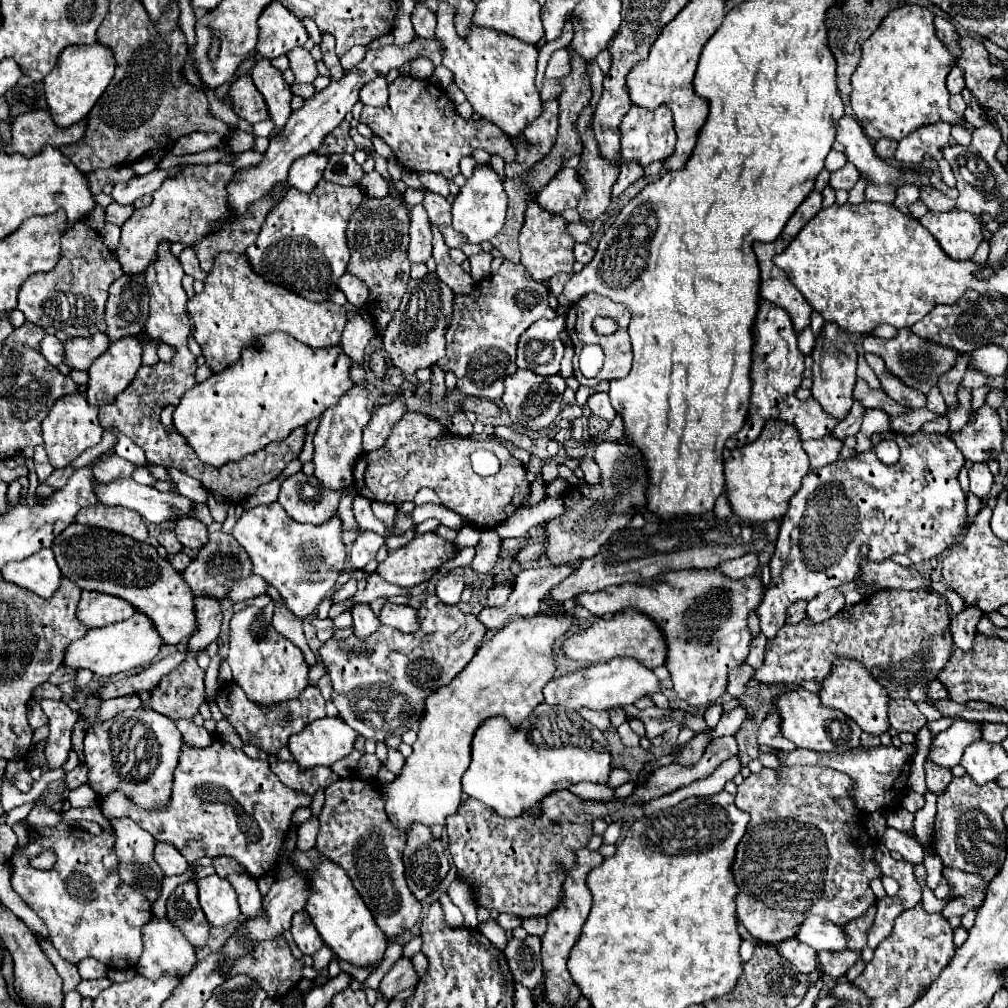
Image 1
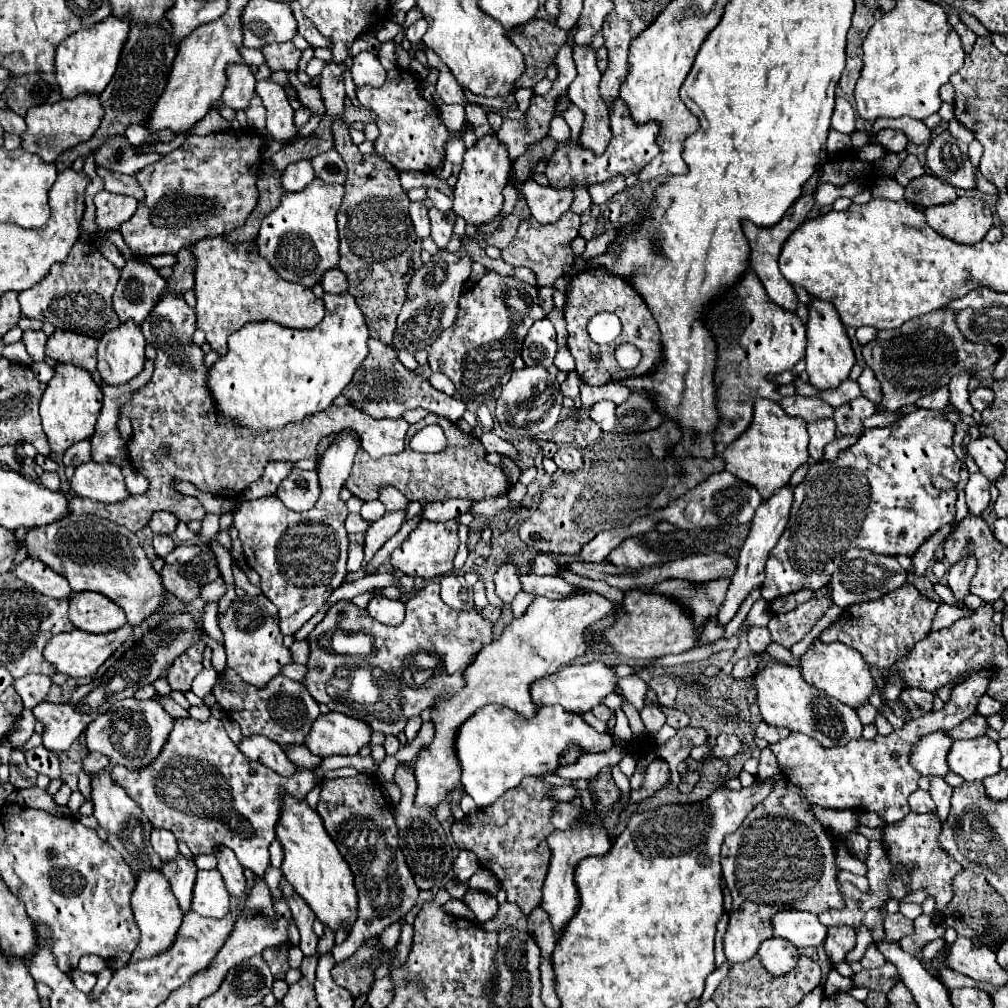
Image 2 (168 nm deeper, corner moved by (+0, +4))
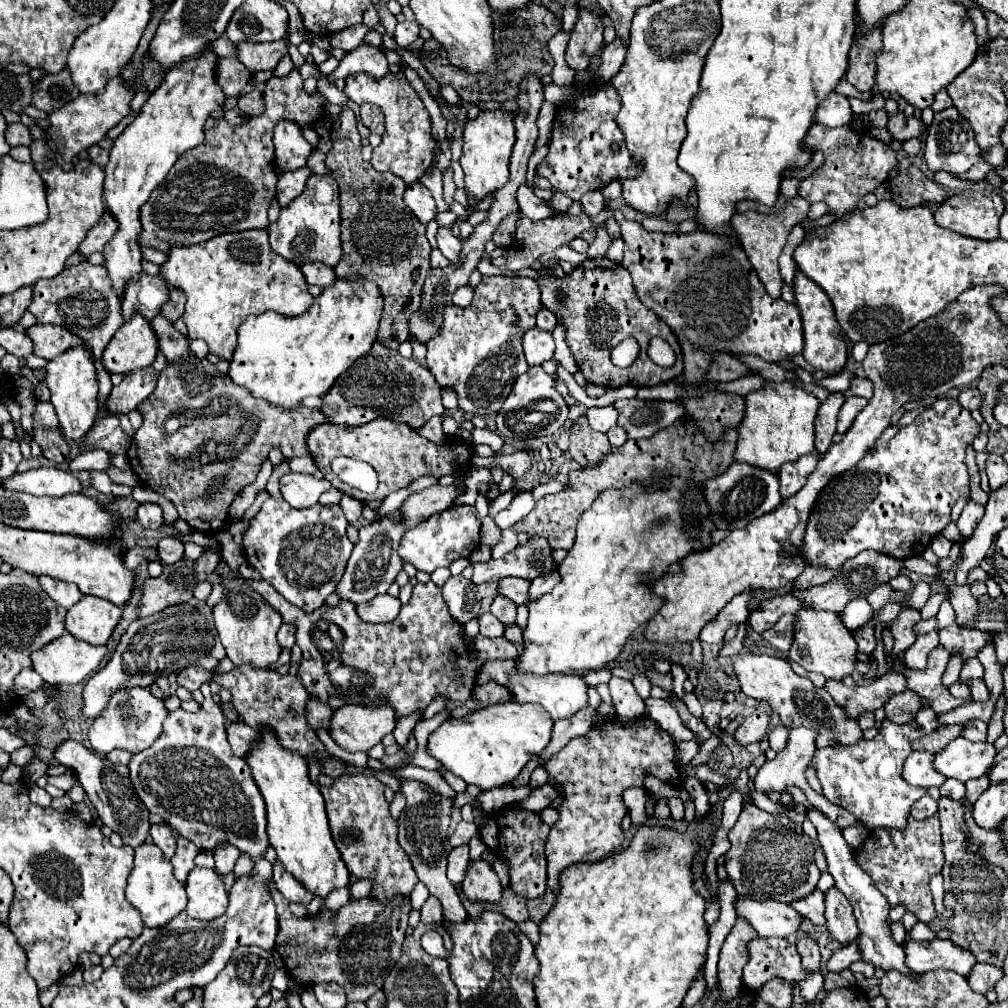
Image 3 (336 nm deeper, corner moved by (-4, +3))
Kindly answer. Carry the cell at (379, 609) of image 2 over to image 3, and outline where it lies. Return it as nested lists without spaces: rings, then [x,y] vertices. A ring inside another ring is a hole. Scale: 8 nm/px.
[[[380,594],[380,596],[374,596],[372,600],[368,602],[362,602],[356,606],[356,612],[358,616],[364,620],[364,622],[390,622],[396,618],[396,614],[400,612],[400,600],[398,598],[392,598],[390,594]]]

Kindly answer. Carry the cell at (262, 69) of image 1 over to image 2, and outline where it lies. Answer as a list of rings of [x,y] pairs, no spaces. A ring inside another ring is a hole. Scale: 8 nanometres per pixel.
[[[264,79],[256,83],[256,95],[260,95],[266,109],[266,131],[275,141],[287,141],[297,135],[294,110],[288,103],[288,93],[280,83]]]

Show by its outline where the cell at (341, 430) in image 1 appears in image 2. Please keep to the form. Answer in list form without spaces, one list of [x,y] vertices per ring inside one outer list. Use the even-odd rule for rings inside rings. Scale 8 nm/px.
[[[344,429],[336,433],[316,467],[322,493],[314,509],[294,513],[288,511],[278,497],[270,495],[256,501],[244,501],[234,515],[234,527],[240,533],[246,561],[260,575],[262,593],[278,607],[284,635],[296,633],[346,577],[348,535],[344,519],[348,509],[338,493],[350,475],[358,449],[358,431]]]

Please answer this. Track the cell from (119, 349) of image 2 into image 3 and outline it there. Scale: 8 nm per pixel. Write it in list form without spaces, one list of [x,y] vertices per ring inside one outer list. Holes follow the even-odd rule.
[[[136,314],[124,322],[120,332],[108,342],[102,354],[102,364],[112,374],[128,374],[130,370],[150,366],[156,352],[158,344],[150,320]]]

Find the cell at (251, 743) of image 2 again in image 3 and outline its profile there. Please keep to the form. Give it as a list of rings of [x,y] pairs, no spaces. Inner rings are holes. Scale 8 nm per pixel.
[[[242,720],[226,724],[226,732],[228,732],[228,742],[230,742],[232,752],[240,758],[248,754],[248,748],[252,748],[252,742],[258,738],[258,730],[244,724]]]

